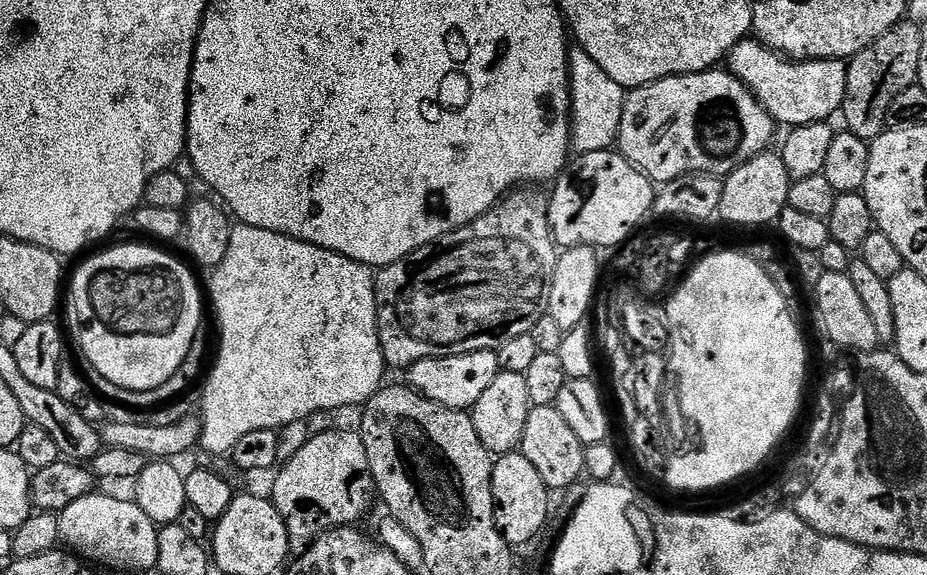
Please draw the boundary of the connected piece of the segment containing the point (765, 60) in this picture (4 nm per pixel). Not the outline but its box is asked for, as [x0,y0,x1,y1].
[750,46,848,126]

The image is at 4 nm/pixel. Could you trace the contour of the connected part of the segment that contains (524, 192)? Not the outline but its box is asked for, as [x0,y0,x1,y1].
[375,186,558,370]

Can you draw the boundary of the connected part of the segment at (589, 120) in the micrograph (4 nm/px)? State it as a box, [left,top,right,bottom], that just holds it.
[568,46,626,156]

